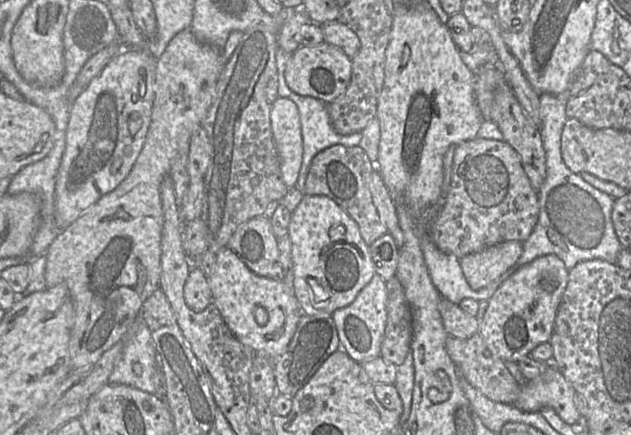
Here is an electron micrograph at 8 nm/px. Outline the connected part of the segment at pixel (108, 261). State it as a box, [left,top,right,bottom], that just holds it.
[46,28,227,369]

